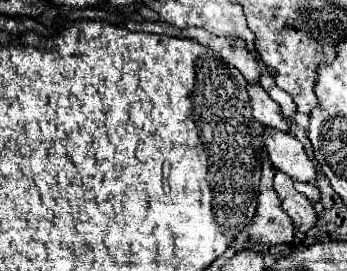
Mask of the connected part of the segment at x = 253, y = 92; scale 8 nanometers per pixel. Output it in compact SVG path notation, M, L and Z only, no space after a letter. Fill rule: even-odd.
M248 86L248 94L252 100L252 112L254 118L264 124L266 128L276 128L282 132L290 132L290 126L286 122L286 118L280 114L280 106L276 106L276 102L260 88L260 86Z

